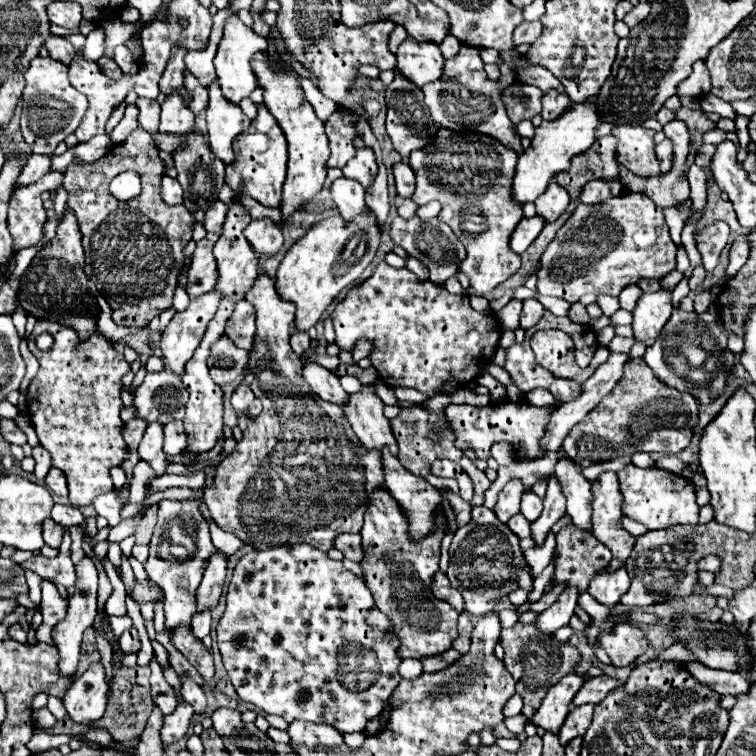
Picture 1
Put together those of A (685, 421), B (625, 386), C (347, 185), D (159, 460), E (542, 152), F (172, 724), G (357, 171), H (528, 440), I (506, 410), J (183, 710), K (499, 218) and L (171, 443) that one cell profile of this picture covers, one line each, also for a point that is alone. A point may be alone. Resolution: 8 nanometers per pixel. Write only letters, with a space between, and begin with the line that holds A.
A B
C
D
E
F J
G
H I
K
L

